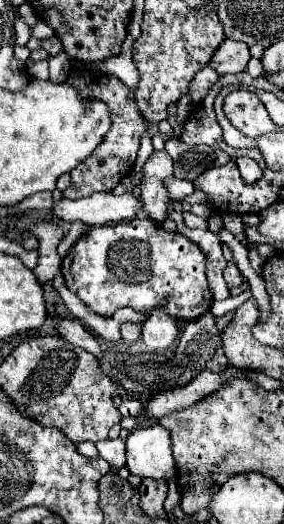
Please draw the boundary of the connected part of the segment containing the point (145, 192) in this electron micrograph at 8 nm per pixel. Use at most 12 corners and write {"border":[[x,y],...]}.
{"border":[[154,151],[142,167],[140,199],[160,223],[168,217],[172,157]]}

